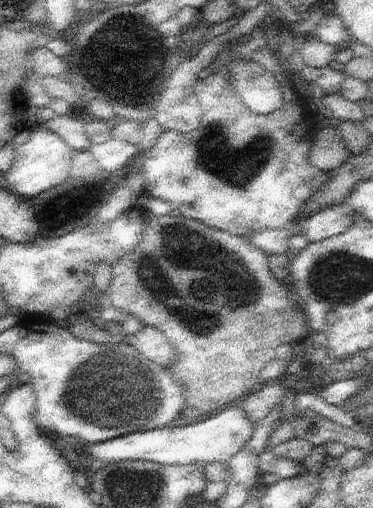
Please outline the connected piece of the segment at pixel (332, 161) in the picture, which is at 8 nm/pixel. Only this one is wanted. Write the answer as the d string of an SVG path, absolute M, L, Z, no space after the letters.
M323 127L310 150L310 163L323 172L331 172L347 162L352 154L336 127Z

